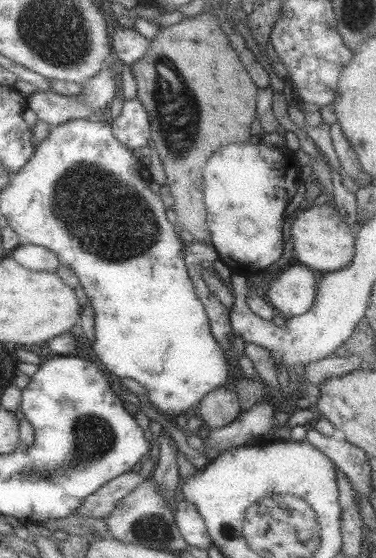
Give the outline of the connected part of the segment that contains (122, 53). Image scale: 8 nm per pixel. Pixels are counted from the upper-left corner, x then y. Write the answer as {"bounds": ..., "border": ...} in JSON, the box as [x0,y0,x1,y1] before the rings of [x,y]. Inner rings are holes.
{"bounds":[112,28,152,67],"border":[[[134,28],[115,29],[112,47],[115,58],[132,67],[137,61],[143,60],[152,47],[152,39],[147,39]]]}

